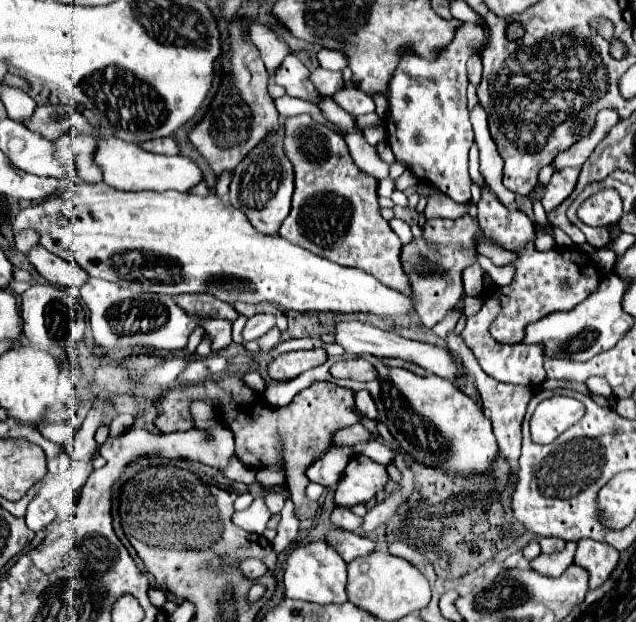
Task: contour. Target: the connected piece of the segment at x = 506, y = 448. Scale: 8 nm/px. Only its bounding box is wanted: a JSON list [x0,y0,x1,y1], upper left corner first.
[447,333,535,471]

